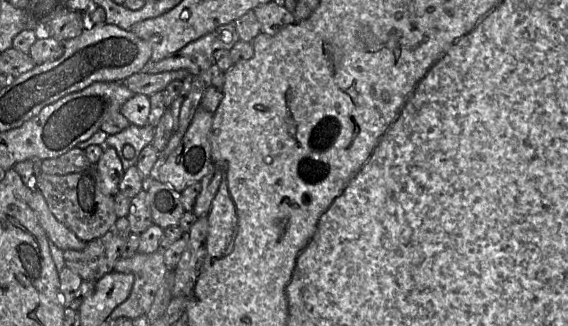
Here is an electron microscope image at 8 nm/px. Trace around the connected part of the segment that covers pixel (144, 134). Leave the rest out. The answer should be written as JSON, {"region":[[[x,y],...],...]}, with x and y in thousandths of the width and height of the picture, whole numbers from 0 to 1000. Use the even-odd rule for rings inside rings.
{"region":[[[229,380],[222,396],[210,408],[190,414],[185,448],[199,451],[210,479],[218,525],[231,509],[239,506],[248,460],[266,442],[271,423],[271,390],[259,380],[257,387],[241,387]],[[220,445],[229,445],[236,457],[236,482],[222,488],[215,460]]]}

